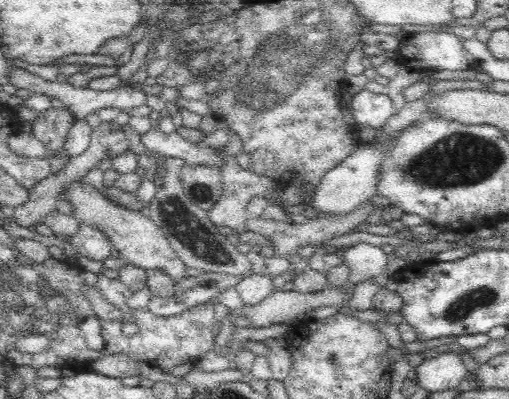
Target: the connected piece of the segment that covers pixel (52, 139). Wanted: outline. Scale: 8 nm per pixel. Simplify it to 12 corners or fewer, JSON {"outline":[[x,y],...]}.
{"outline":[[51,106],[33,120],[47,150],[62,150],[75,120],[70,108]]}

